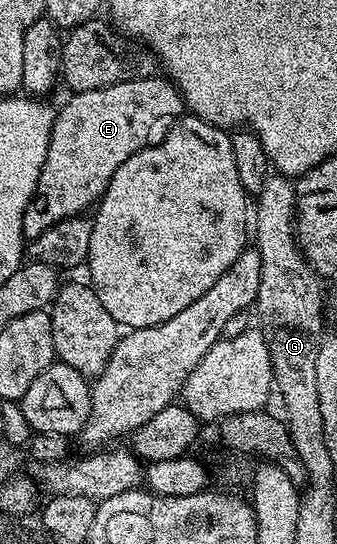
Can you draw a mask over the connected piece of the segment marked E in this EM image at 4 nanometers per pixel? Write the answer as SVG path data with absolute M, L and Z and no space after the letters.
M160 75L142 80L124 80L115 86L99 90L74 92L68 98L70 100L62 108L56 109L51 142L47 146L47 158L43 162L39 182L31 194L31 202L27 202L27 210L23 214L23 234L26 241L34 240L39 234L43 234L43 230L61 220L80 216L86 210L92 209L105 195L115 170L119 170L119 166L123 166L123 162L127 162L131 154L150 143L149 135L152 134L157 120L163 119L164 116L177 118L186 111L180 90L173 85L172 80Z

